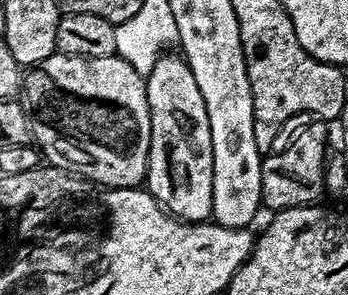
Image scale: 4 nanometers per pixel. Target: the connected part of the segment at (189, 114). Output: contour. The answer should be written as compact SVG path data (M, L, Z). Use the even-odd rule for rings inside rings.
M165 53L146 77L148 104L150 105L150 153L146 189L160 202L161 207L185 223L203 223L212 214L214 193L214 153L210 137L210 121L206 113L206 101L198 93L198 81L190 73L188 63L179 54Z

